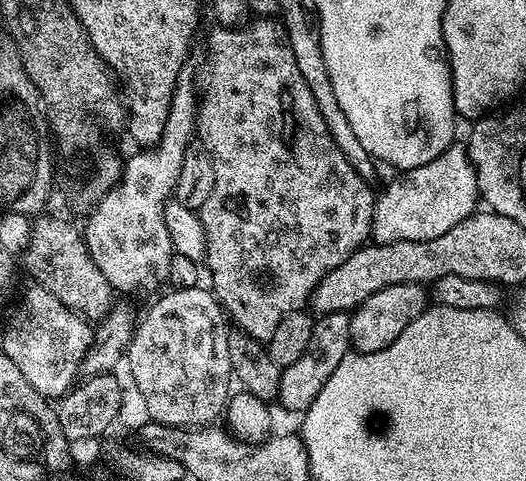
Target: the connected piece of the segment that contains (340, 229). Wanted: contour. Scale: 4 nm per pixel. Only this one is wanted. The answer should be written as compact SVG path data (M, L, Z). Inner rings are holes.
M253 18L240 26L217 26L205 44L205 61L201 64L201 73L197 76L197 130L196 139L211 154L215 166L215 190L211 190L211 198L203 202L199 209L201 225L205 231L205 258L209 264L207 276L213 279L211 291L215 295L228 319L233 320L238 329L251 338L267 342L271 334L275 334L275 326L283 322L287 314L304 309L310 303L313 292L323 282L323 278L341 263L351 258L354 251L370 239L373 230L373 206L375 192L343 158L339 146L331 138L327 130L327 122L323 122L323 114L319 114L319 106L315 106L315 98L311 98L311 90L307 90L307 82L303 82L303 74L299 74L299 66L295 66L295 54L291 54L289 39L285 36L284 24L273 18Z

